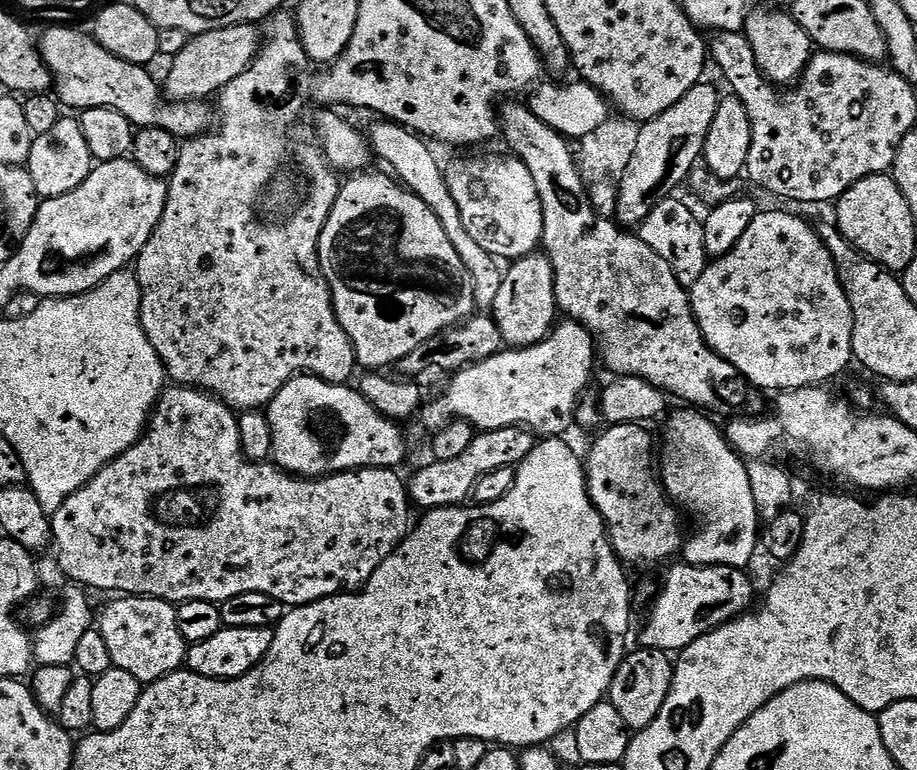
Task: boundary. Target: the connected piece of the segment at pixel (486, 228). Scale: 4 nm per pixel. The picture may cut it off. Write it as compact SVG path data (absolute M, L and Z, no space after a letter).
M505 155L458 158L448 166L445 165L443 175L470 237L496 259L506 258L505 261L511 262L520 260L539 249L543 234L543 212L532 173L517 157Z

